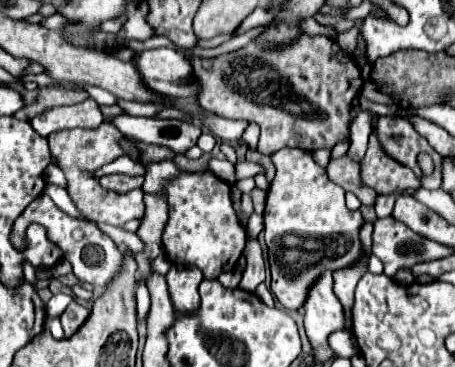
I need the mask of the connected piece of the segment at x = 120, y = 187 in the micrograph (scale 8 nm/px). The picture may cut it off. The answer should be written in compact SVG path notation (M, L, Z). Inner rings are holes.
M104 175L98 181L104 189L112 189L118 193L126 193L132 191L134 187L142 185L142 177L126 177L126 175Z

